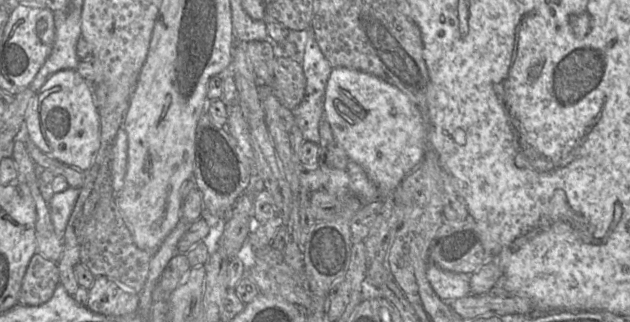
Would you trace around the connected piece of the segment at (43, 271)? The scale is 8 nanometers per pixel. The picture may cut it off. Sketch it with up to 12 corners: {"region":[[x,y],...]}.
{"region":[[36,252],[19,305],[47,302],[60,283],[57,262]]}

